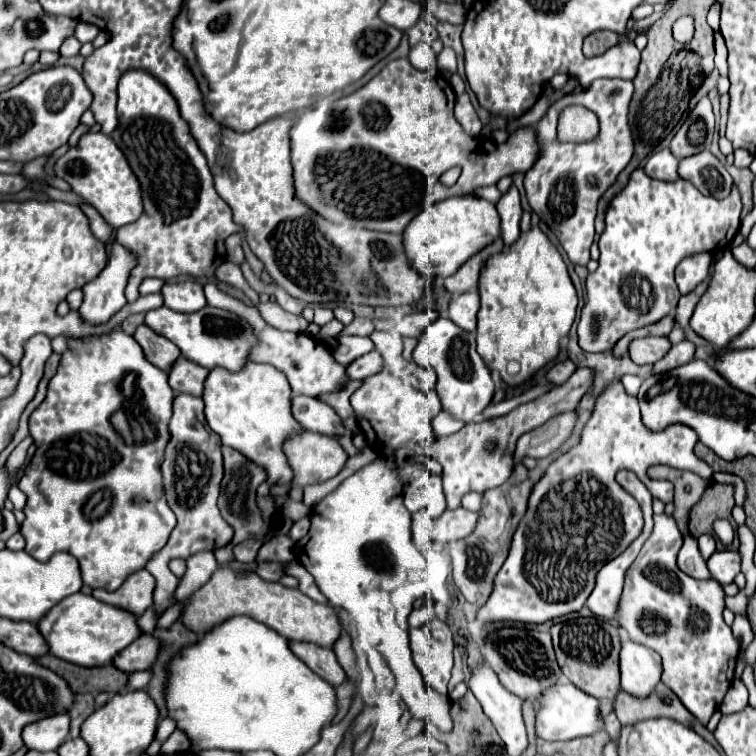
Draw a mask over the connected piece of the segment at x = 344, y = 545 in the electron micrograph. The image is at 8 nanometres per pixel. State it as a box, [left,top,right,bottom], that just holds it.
[296,459,452,731]

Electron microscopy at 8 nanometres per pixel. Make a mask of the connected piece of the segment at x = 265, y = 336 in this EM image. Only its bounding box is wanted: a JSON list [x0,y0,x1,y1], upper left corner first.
[204,283,348,397]

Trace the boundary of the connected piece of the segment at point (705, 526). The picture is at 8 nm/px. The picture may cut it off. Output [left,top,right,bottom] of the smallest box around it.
[690,483,735,537]

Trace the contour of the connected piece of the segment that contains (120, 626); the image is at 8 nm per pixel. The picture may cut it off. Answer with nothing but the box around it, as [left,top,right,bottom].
[36,593,140,667]

